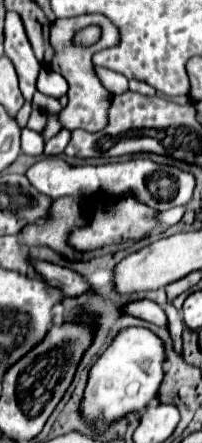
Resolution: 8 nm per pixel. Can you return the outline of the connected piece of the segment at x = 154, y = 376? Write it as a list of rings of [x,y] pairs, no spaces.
[[[127,327],[119,331],[107,351],[97,359],[89,371],[89,381],[83,397],[83,415],[95,427],[119,419],[131,411],[141,411],[157,395],[159,383],[163,381],[165,343],[149,329]]]

